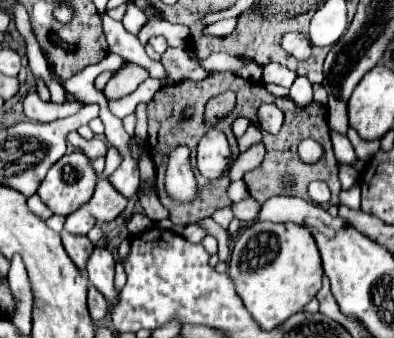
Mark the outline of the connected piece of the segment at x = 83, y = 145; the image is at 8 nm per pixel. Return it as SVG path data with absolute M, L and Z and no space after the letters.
M69 132L67 134L67 142L71 142L75 148L79 148L81 152L85 152L91 160L95 160L97 156L103 156L107 152L107 144L101 138L91 138L85 140L83 136L79 136L77 132Z

